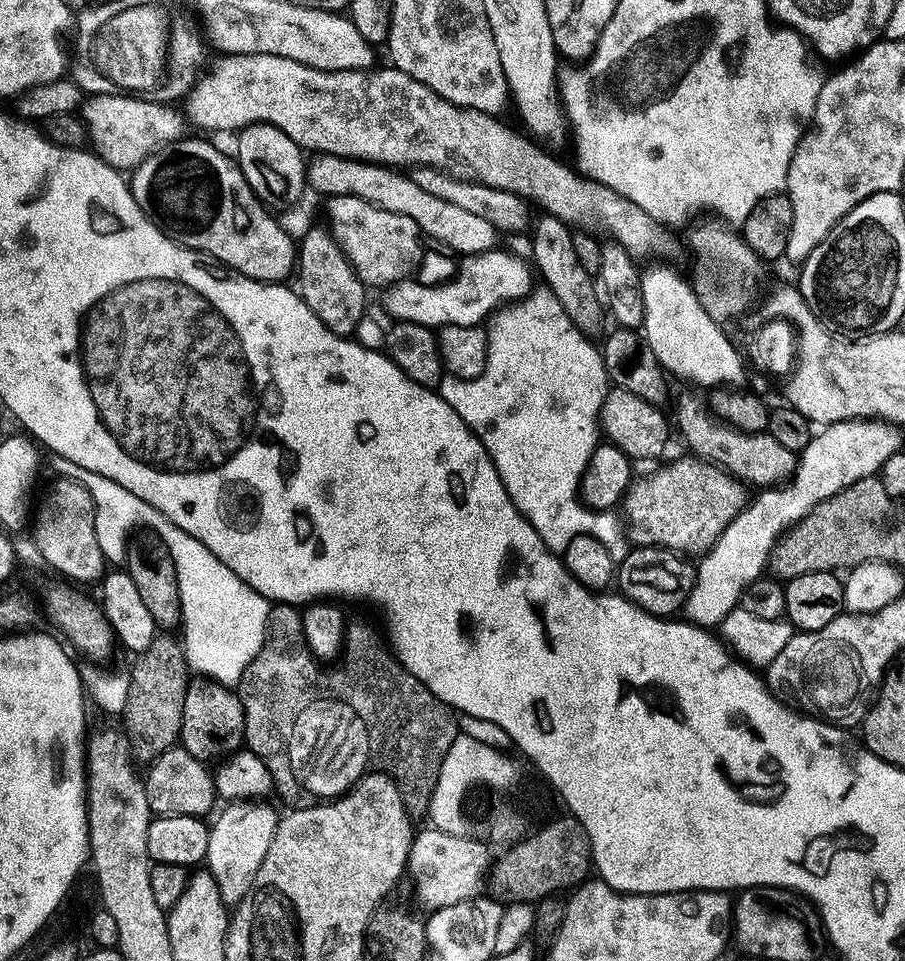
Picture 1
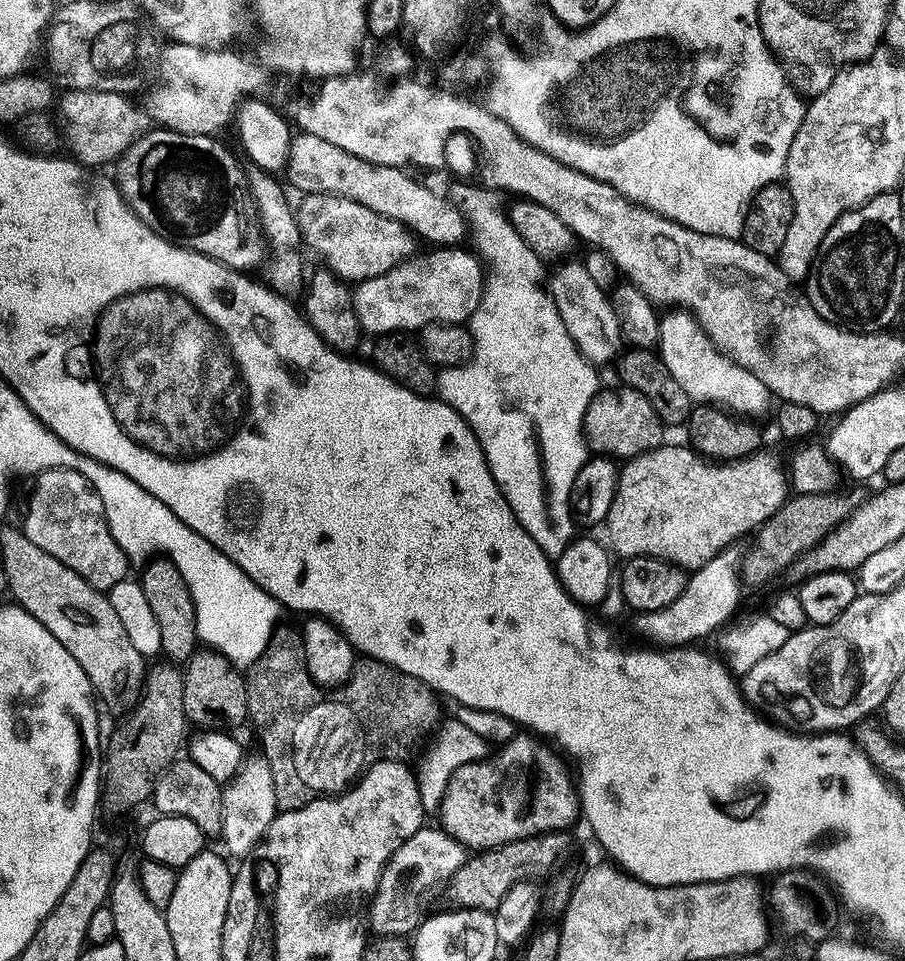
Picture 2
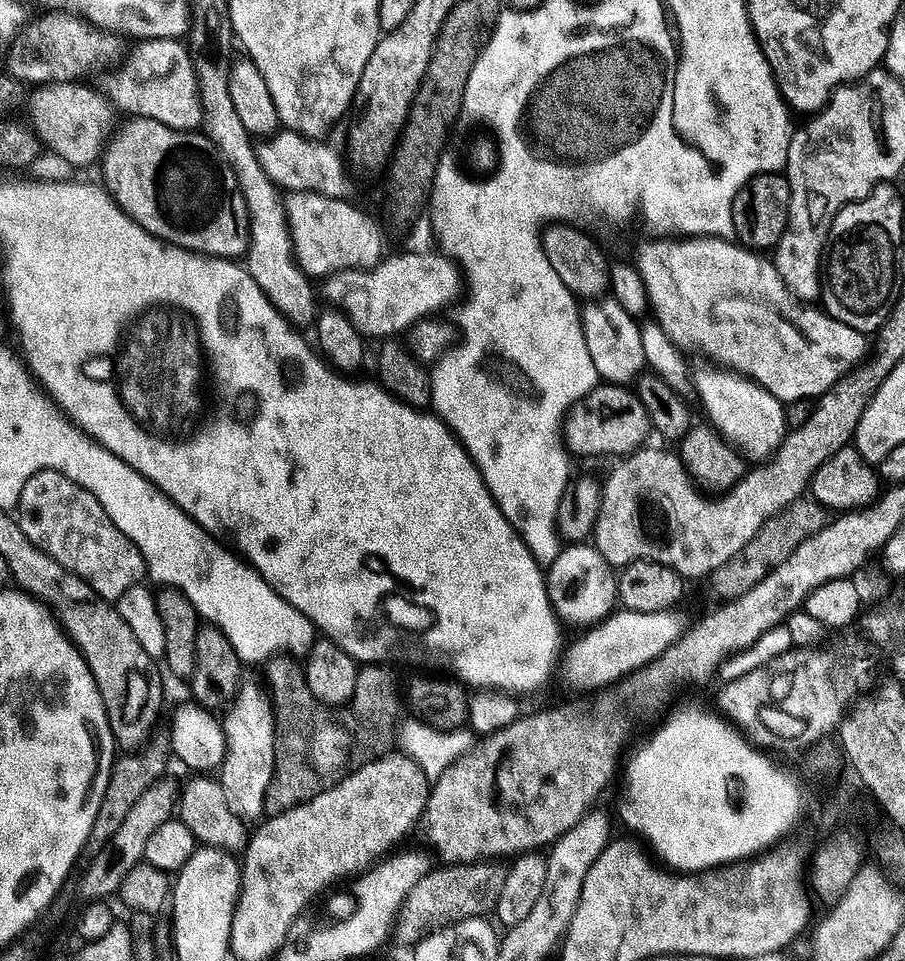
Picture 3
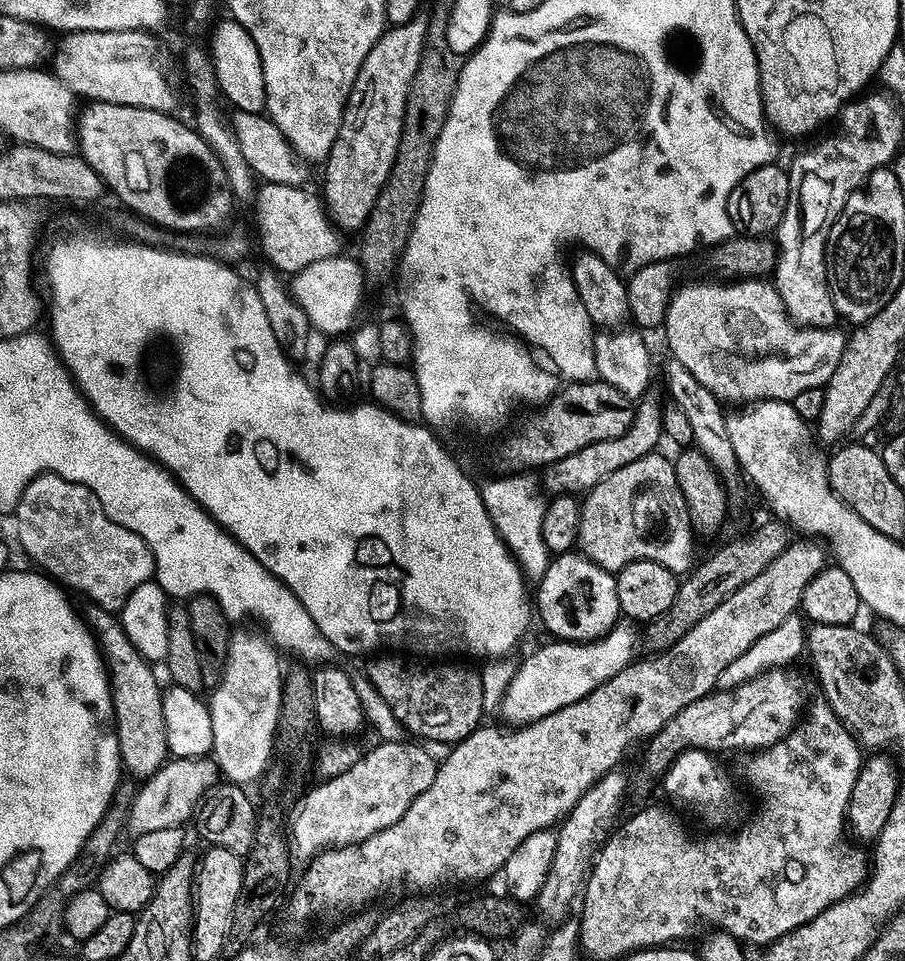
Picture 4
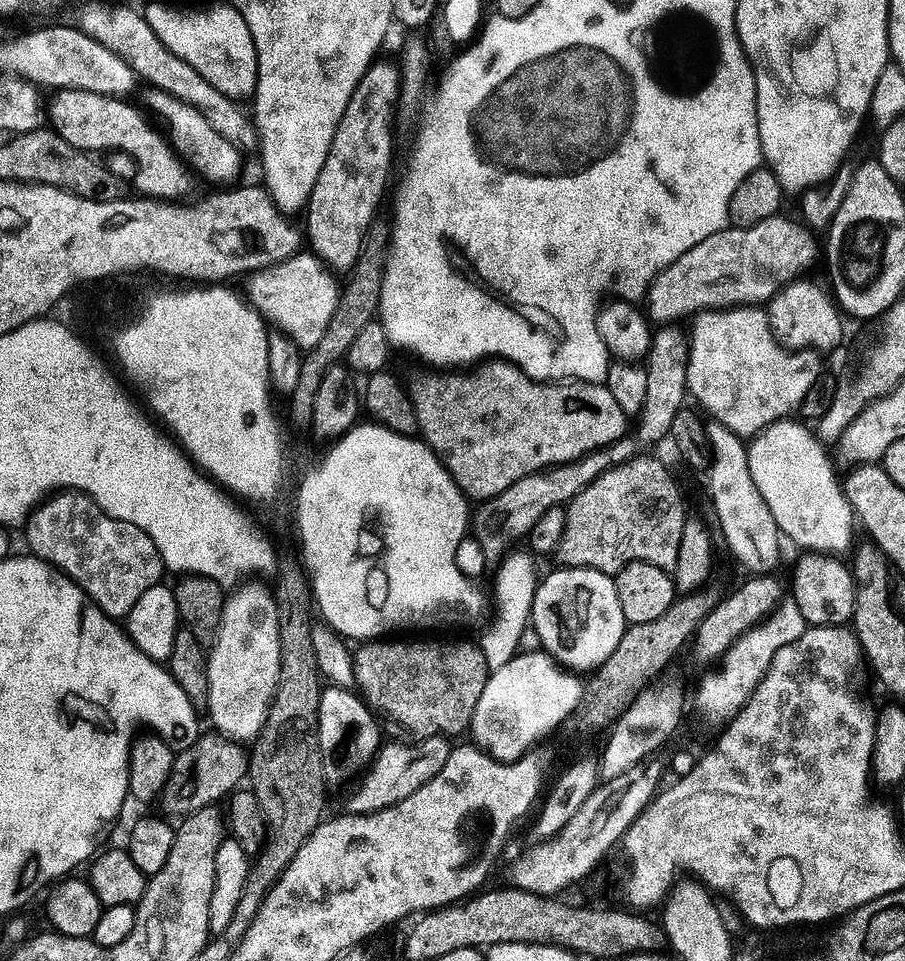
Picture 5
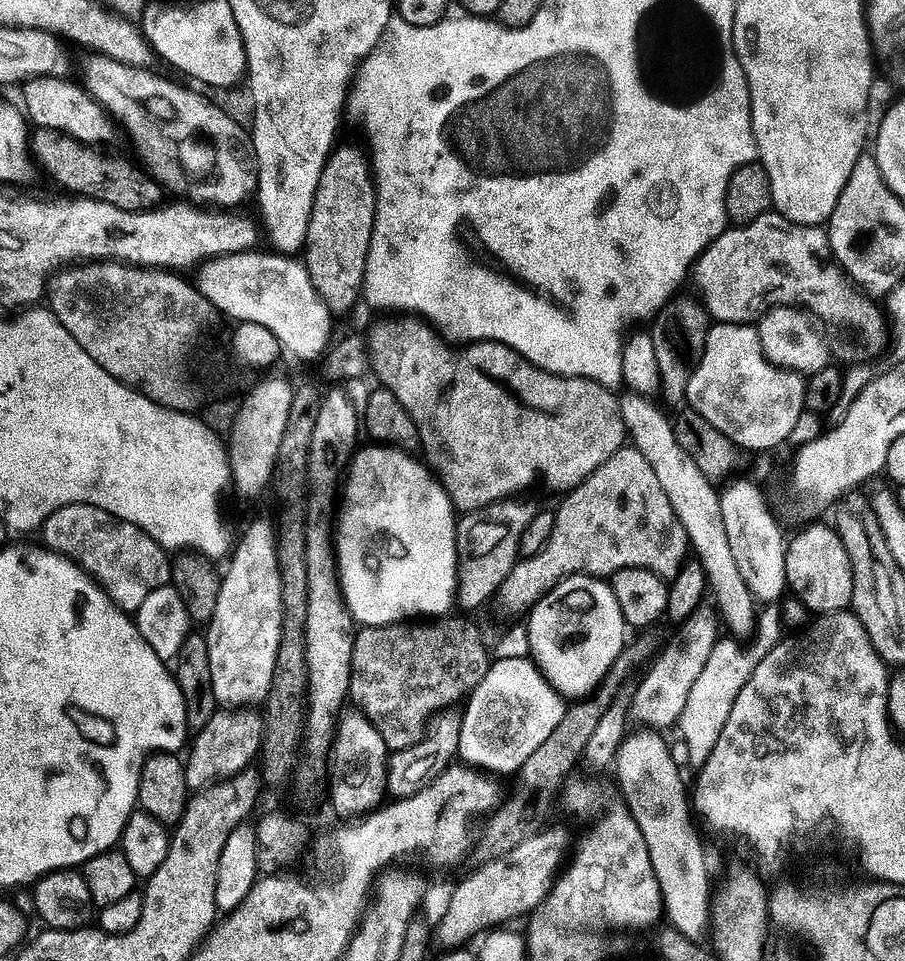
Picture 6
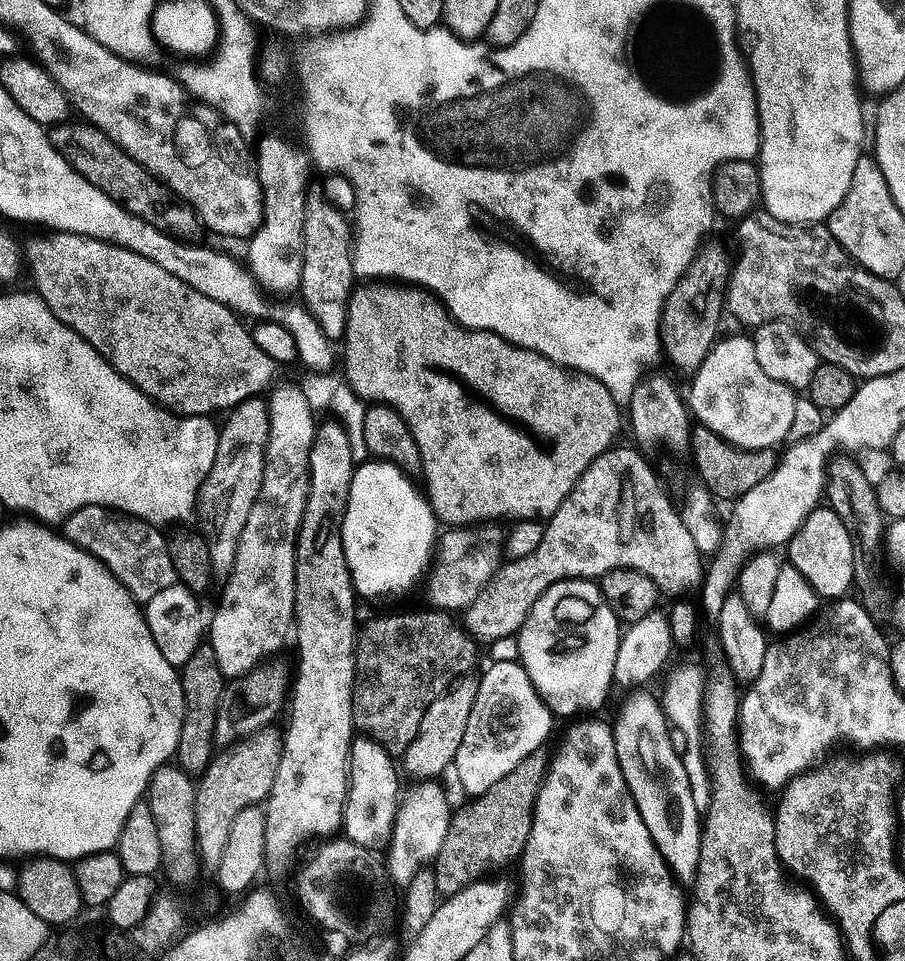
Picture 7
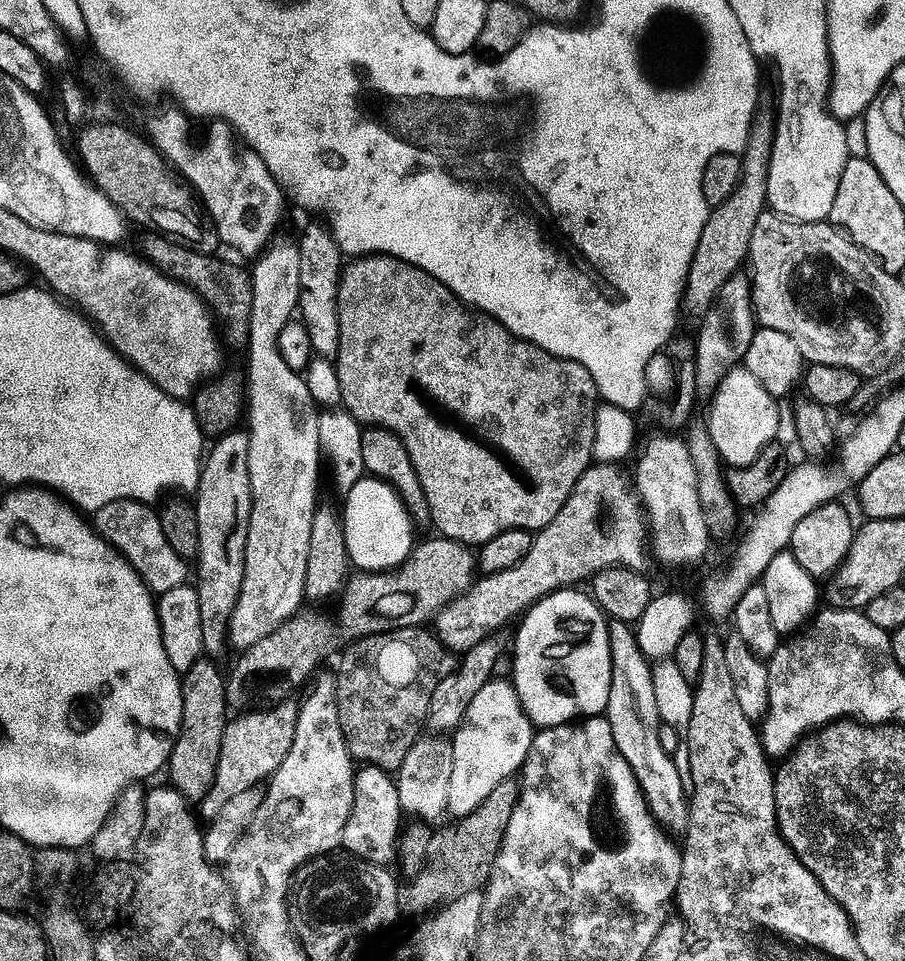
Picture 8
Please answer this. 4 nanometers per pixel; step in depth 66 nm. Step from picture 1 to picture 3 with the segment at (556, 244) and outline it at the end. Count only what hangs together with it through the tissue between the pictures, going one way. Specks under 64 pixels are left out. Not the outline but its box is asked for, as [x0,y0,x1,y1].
[580,298,646,386]

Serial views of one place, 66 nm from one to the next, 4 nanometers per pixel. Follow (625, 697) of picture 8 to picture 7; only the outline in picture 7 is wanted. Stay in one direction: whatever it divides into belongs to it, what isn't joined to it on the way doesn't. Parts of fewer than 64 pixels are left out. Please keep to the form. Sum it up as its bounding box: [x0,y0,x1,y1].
[613,688,703,882]

